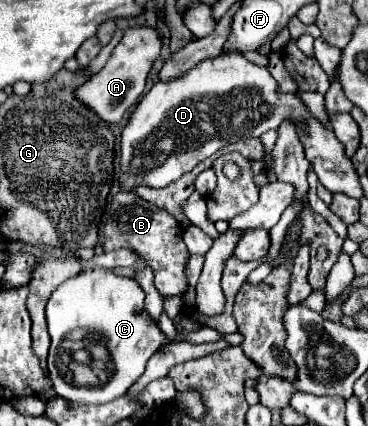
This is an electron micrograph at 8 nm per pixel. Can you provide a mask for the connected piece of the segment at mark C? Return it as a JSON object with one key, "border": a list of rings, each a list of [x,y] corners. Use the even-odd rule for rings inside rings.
{"border":[[[86,268],[78,272],[76,276],[62,282],[50,296],[46,304],[46,318],[48,318],[48,332],[52,338],[50,352],[48,352],[48,372],[50,380],[54,382],[54,392],[62,398],[70,398],[80,404],[106,404],[108,400],[120,398],[128,392],[128,388],[142,376],[148,358],[162,348],[162,344],[168,342],[214,342],[214,340],[228,340],[230,346],[240,346],[244,336],[240,332],[234,332],[230,336],[220,336],[220,332],[214,332],[212,328],[200,328],[196,332],[178,332],[176,338],[168,338],[158,324],[148,316],[144,308],[144,292],[140,284],[134,278],[120,278],[114,274],[112,268]],[[74,328],[84,330],[96,330],[104,346],[108,348],[116,372],[114,376],[102,384],[102,386],[78,386],[74,384],[74,374],[70,374],[70,364],[64,364],[64,358],[60,358],[60,342],[70,334]]]}

